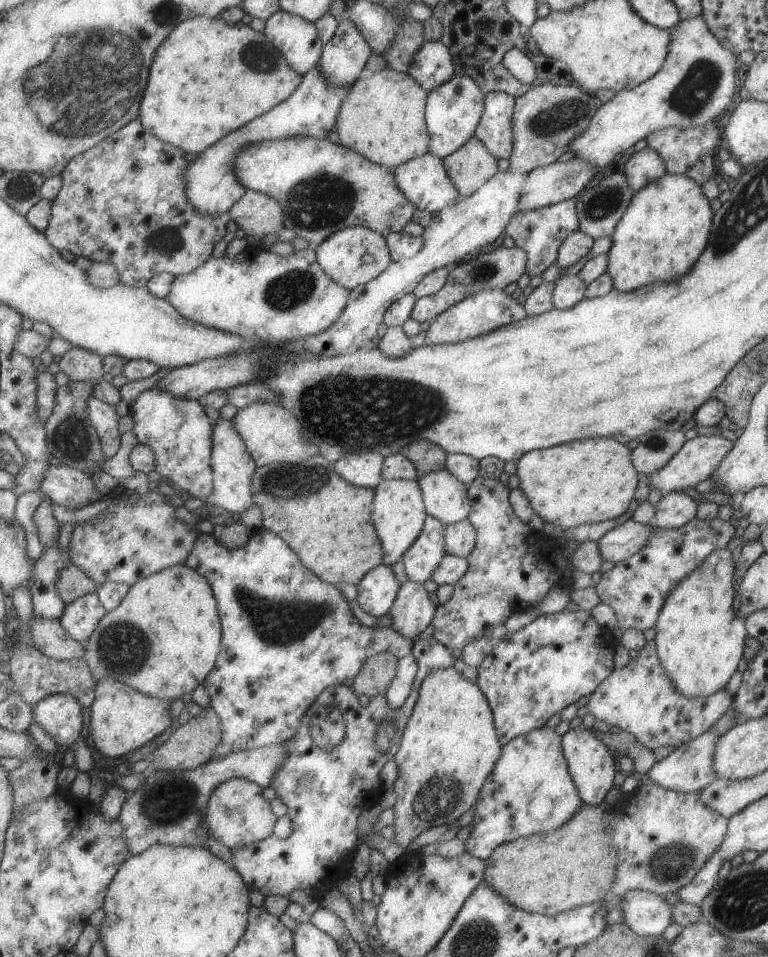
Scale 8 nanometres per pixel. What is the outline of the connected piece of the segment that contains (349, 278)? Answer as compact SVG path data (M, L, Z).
M364 226L347 227L332 234L314 248L323 270L350 291L377 278L393 262L387 239L379 232Z

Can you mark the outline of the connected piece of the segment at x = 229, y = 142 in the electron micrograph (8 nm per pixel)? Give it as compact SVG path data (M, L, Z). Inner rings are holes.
M320 62L304 74L299 88L286 100L275 106L269 112L258 116L248 125L242 126L234 133L228 134L223 140L202 152L189 165L186 181L187 196L198 211L212 214L214 217L230 211L238 204L249 190L239 178L236 169L237 159L245 147L263 141L288 139L296 136L325 139L331 130L338 125L339 113L343 103L351 92L351 85L333 86L323 74Z

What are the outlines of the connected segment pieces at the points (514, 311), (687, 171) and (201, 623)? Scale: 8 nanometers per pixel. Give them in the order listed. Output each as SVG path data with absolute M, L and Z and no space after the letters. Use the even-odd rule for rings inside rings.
M485 289L452 306L431 322L425 337L425 345L443 342L461 342L480 337L498 328L522 321L529 314L522 299L511 298L503 289Z
M711 119L701 126L687 127L686 129L663 127L654 130L645 137L646 146L659 154L661 160L663 160L665 173L675 173L689 177L701 186L707 179L713 178L717 173L716 151L721 145L719 130L717 125L713 125L713 121L717 121L717 119Z
M187 564L172 566L130 586L123 602L99 622L85 644L83 658L97 679L111 677L143 694L173 701L201 686L215 668L222 649L222 625L218 598L210 581Z

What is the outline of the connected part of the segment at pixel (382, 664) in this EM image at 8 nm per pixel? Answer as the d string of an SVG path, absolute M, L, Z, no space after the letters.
M379 653L363 665L362 672L349 684L358 694L369 699L384 695L398 673L399 659L391 653Z

